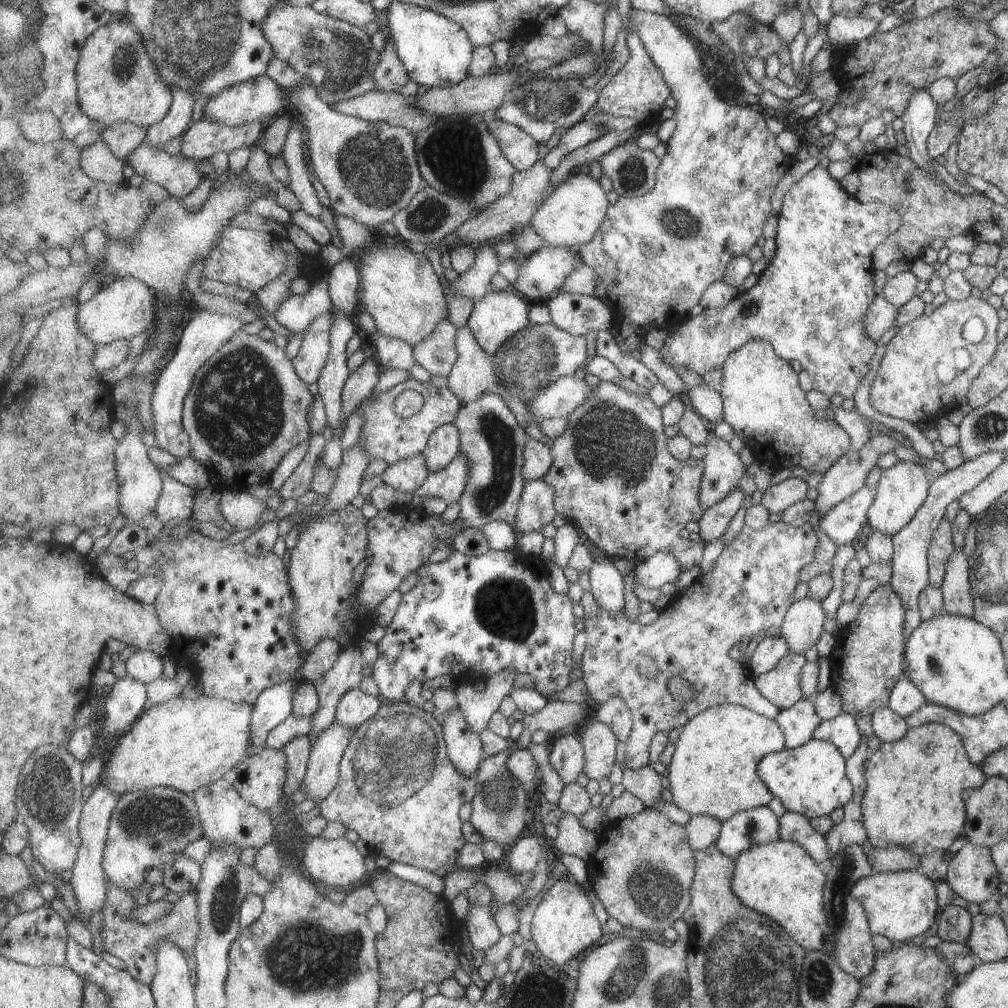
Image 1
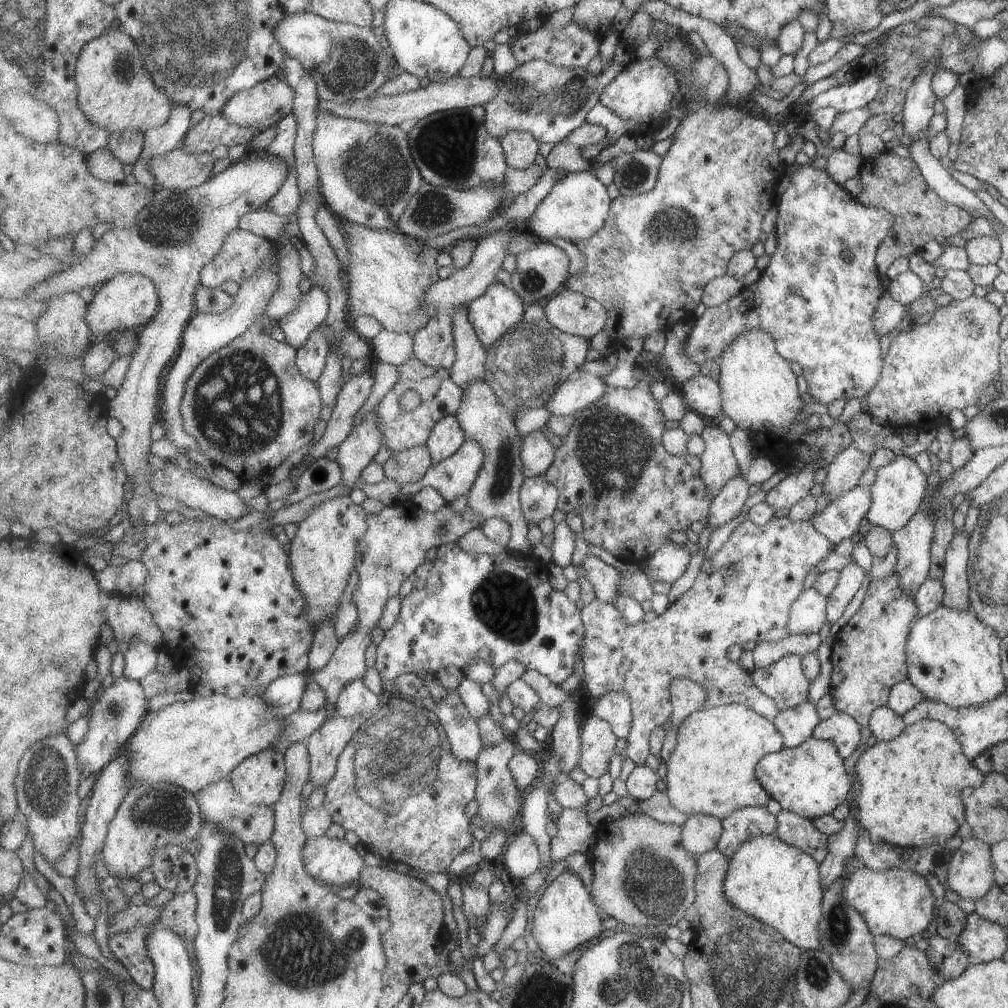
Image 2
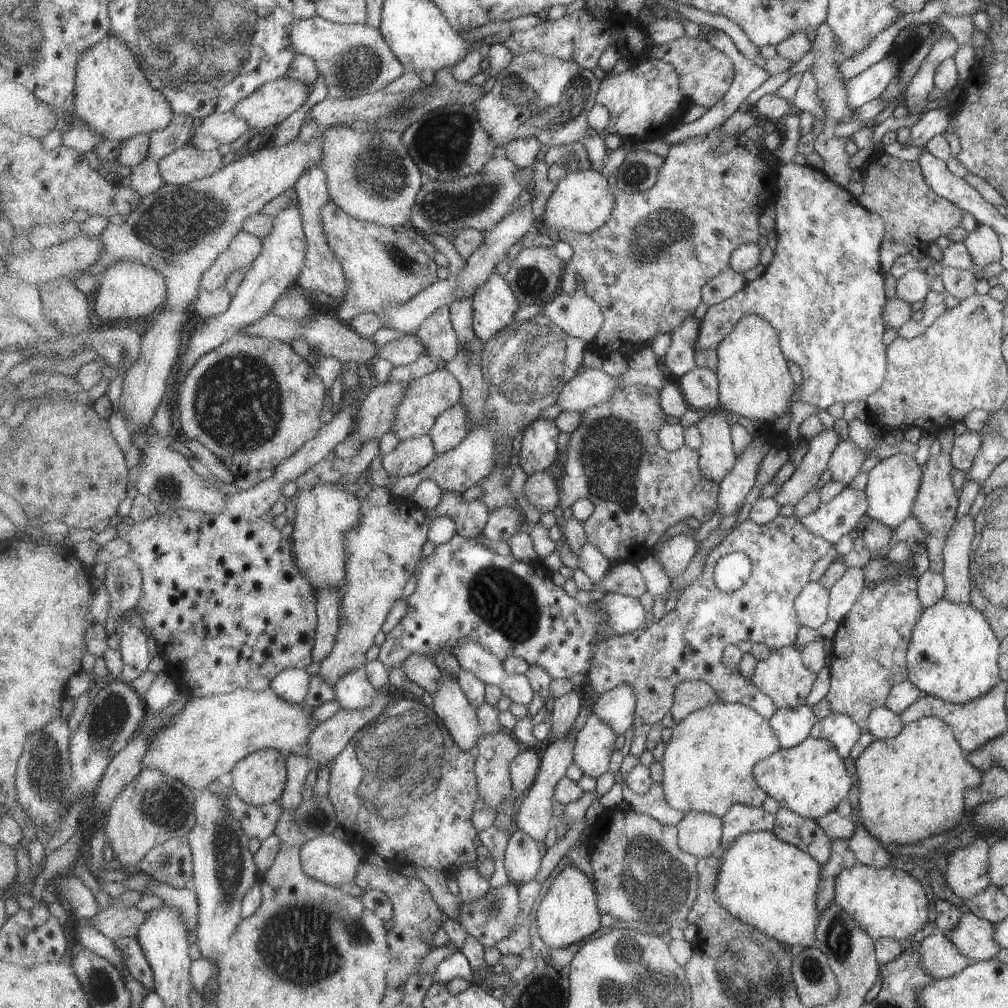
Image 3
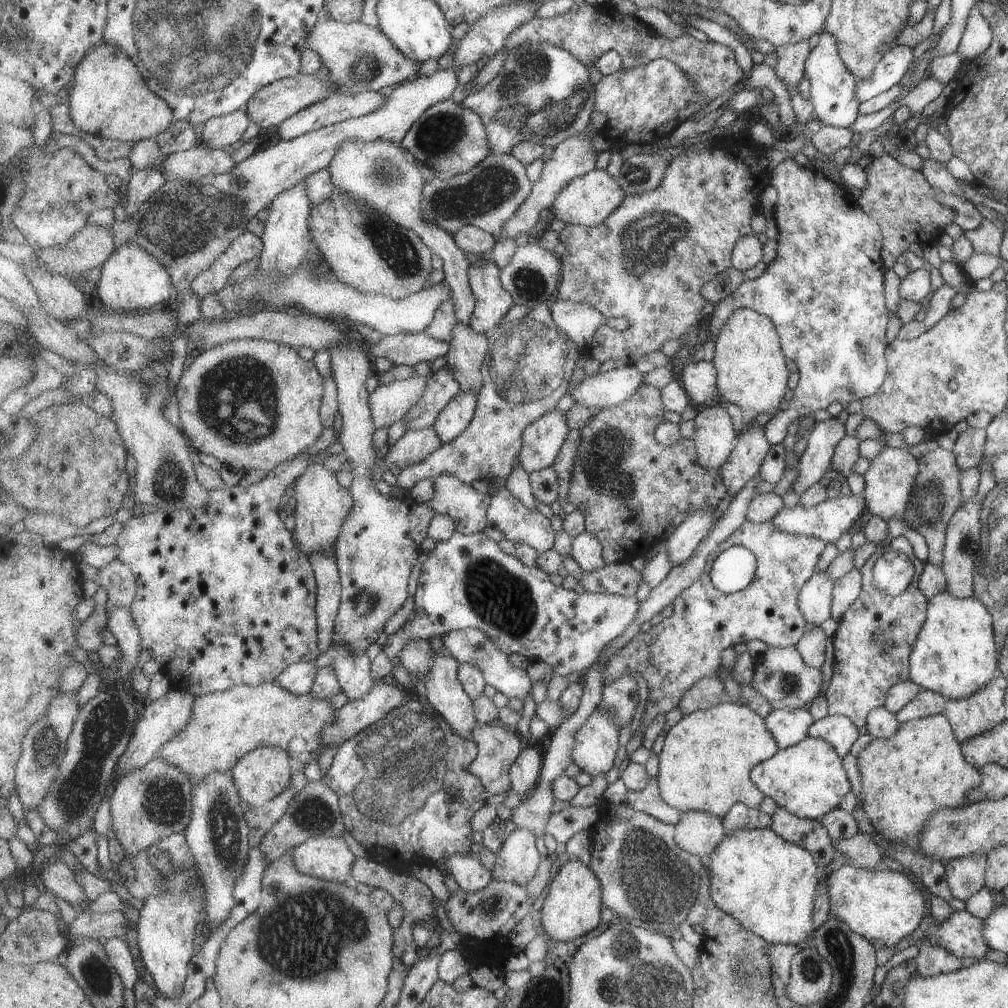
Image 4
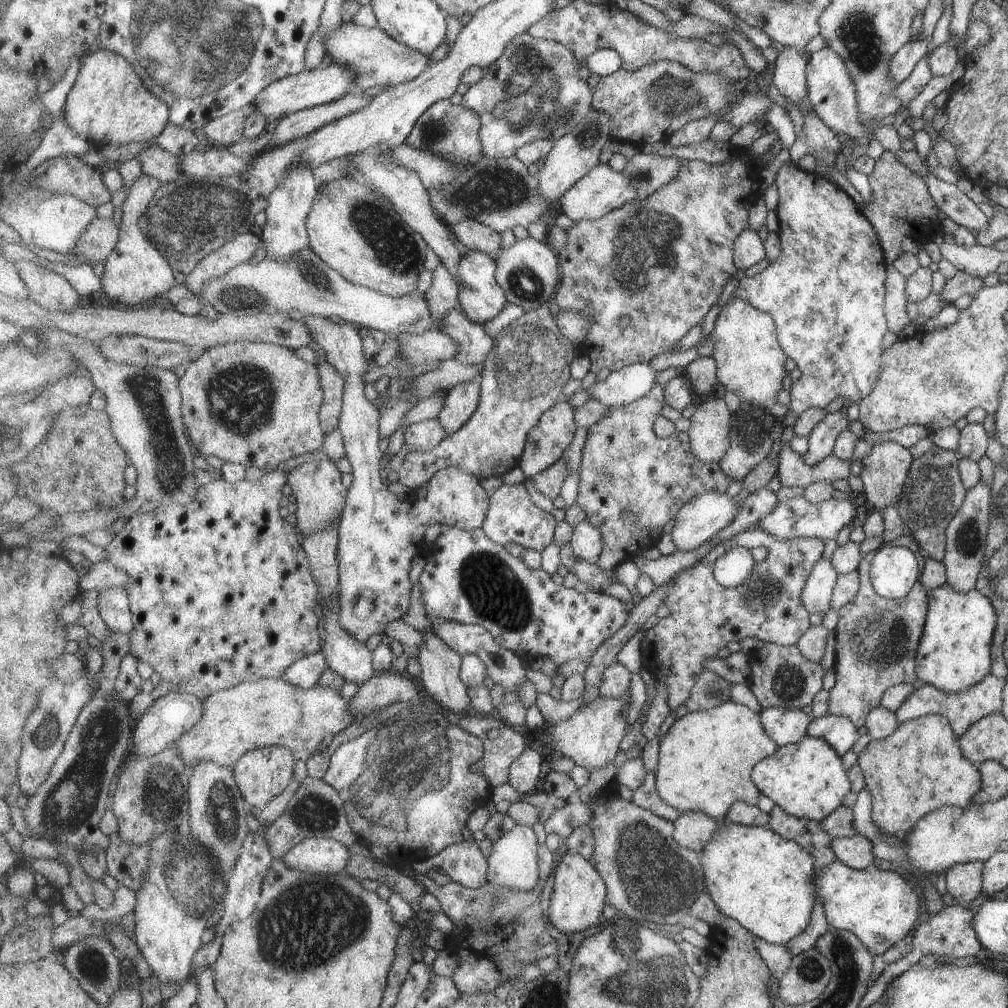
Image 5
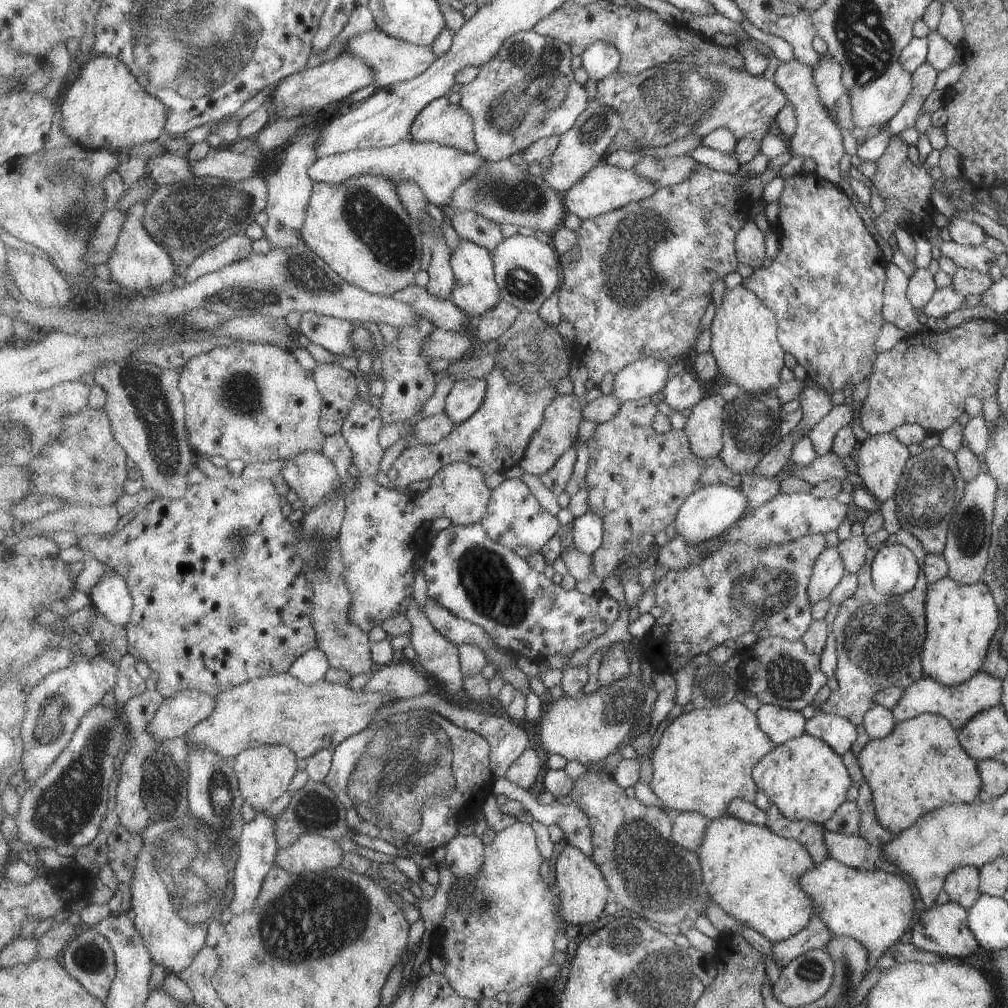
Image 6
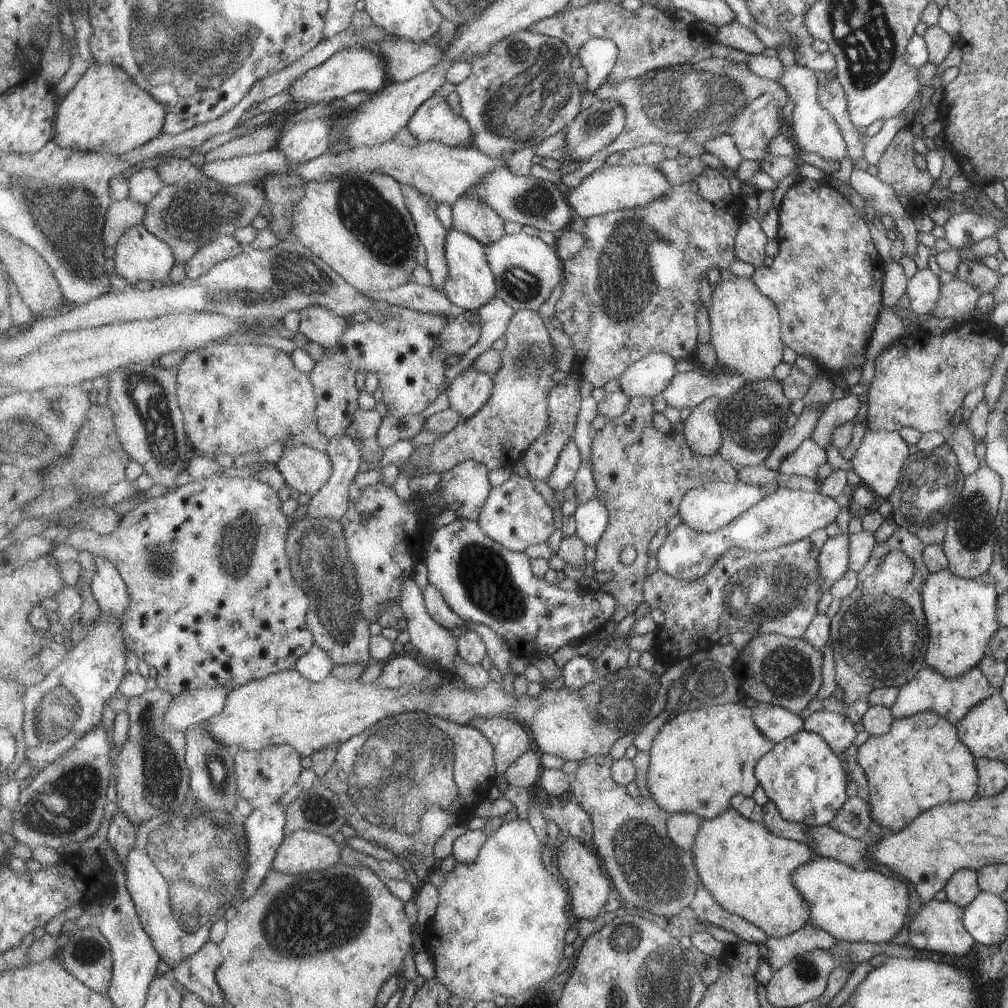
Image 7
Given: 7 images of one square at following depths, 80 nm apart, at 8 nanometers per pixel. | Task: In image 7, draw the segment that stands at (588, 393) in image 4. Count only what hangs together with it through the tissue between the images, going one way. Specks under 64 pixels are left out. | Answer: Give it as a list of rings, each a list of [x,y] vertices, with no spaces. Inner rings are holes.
[[[655,352],[633,364],[619,379],[620,388],[631,398],[662,394],[676,376],[677,358]]]

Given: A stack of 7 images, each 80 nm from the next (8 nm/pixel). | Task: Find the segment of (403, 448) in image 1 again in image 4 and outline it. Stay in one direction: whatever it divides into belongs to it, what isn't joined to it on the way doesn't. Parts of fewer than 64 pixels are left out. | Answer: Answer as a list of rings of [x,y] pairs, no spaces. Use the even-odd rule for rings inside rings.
[[[444,363],[437,365],[429,378],[425,396],[419,400],[404,417],[408,430],[421,430],[434,426],[447,404],[461,392],[456,376],[453,376]]]

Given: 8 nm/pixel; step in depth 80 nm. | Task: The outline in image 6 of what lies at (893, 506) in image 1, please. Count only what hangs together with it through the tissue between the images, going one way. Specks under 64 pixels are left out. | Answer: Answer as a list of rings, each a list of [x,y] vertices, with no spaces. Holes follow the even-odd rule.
[[[878,433],[860,442],[853,460],[857,466],[856,474],[861,478],[862,486],[869,490],[873,498],[883,503],[887,498],[896,495],[896,489],[899,487],[900,477],[904,475],[903,471],[908,457],[907,446],[903,446],[893,434]]]

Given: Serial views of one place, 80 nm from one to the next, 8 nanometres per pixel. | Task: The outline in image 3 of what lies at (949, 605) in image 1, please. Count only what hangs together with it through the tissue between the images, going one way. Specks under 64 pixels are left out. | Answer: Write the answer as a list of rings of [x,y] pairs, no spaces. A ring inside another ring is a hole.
[[[969,514],[956,516],[951,522],[951,528],[947,532],[942,551],[941,575],[945,582],[945,590],[942,598],[947,598],[949,602],[969,603],[970,592],[972,591],[971,578],[969,577],[969,566],[972,562],[972,540],[976,531],[976,518],[971,518]]]

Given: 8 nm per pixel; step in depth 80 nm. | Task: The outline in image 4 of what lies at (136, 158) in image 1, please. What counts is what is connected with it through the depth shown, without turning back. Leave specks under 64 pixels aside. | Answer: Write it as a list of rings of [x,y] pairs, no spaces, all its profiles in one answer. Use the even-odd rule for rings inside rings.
[[[201,141],[195,148],[170,155],[163,162],[165,179],[175,181],[181,178],[183,183],[192,183],[209,175],[231,172],[237,166],[231,155],[225,149],[212,148]]]

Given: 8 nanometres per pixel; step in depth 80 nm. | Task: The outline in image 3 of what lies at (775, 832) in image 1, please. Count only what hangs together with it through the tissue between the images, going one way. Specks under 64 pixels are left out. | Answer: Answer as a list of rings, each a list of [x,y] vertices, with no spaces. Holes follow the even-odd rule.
[[[737,804],[723,817],[723,821],[724,836],[721,848],[729,848],[739,836],[747,832],[772,831],[775,817],[774,814],[768,814],[761,807],[749,807]]]

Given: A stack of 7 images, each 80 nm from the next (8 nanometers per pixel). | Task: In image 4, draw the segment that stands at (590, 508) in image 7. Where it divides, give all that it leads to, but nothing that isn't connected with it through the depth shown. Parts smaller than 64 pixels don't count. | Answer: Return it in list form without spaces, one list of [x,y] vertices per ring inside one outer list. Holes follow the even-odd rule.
[[[589,530],[572,539],[572,557],[586,572],[599,570],[607,565],[604,558],[604,547],[600,539]]]

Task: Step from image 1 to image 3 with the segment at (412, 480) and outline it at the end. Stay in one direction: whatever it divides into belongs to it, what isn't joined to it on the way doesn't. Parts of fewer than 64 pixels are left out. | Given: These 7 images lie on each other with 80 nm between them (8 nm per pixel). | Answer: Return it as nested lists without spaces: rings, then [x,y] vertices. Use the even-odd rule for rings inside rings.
[[[431,434],[415,436],[400,441],[392,452],[385,455],[383,466],[389,474],[398,478],[407,474],[417,474],[435,458],[435,454],[437,450]]]

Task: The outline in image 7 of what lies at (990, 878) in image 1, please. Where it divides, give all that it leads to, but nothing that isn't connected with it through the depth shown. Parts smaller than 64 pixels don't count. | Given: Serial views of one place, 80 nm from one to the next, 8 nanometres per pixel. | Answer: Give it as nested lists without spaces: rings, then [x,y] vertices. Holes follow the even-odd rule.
[[[969,869],[957,870],[942,889],[947,901],[959,905],[962,910],[976,899],[979,892],[976,872]]]

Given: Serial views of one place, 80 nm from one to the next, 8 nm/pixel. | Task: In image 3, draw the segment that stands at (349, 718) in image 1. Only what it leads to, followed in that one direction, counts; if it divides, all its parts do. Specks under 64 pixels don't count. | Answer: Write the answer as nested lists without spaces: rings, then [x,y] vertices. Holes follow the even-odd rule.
[[[367,664],[349,670],[339,682],[337,682],[337,700],[344,710],[361,710],[373,704],[377,698],[377,688],[370,680],[367,672]]]

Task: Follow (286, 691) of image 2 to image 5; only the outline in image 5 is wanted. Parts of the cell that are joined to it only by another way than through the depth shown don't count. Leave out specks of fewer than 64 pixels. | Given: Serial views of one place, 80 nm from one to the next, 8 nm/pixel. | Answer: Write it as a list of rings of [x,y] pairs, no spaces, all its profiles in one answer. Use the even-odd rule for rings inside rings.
[[[323,650],[315,654],[307,654],[295,662],[287,672],[283,674],[283,680],[289,680],[291,684],[308,690],[320,683],[323,674],[328,670],[327,658]]]

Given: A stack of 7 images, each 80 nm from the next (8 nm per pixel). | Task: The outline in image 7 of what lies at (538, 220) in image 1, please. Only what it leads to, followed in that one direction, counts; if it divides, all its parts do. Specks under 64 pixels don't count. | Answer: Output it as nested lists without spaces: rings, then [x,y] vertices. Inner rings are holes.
[[[604,165],[603,168],[593,172],[589,178],[585,178],[579,187],[574,188],[568,197],[568,202],[579,217],[587,220],[607,212],[633,210],[639,206],[647,206],[649,202],[657,200],[671,188],[673,184],[667,180],[667,174],[655,165]]]

